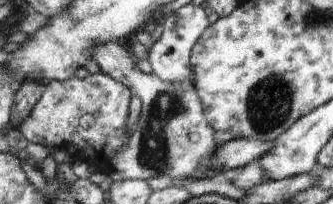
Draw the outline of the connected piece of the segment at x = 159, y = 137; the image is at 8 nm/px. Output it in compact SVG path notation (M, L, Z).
M115 41L95 44L90 49L91 58L99 64L99 69L103 74L111 76L120 83L125 83L135 96L141 98L141 116L136 123L134 135L130 138L128 145L114 158L111 179L113 182L124 180L148 180L151 178L169 177L169 179L202 179L211 178L212 169L210 160L219 151L219 146L215 143L216 129L208 123L204 114L204 105L193 85L189 87L177 86L156 77L153 73L147 75L136 68L130 59L131 47Z

